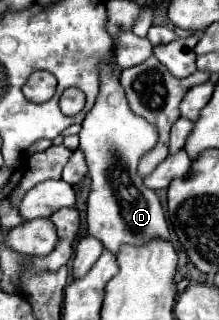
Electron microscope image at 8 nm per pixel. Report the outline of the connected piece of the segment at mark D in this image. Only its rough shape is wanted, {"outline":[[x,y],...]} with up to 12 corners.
{"outline":[[102,66],[80,130],[88,234],[106,250],[168,238],[136,172],[158,130]]}

